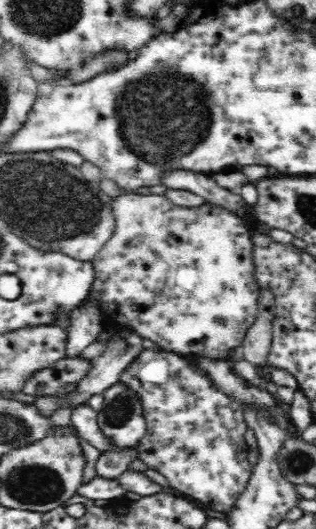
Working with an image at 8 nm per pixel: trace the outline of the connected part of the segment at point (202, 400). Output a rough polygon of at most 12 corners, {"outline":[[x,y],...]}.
{"outline":[[144,350],[138,459],[229,513],[249,480],[242,403],[204,358]]}

